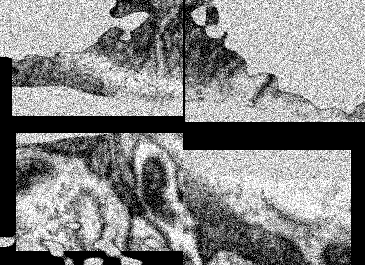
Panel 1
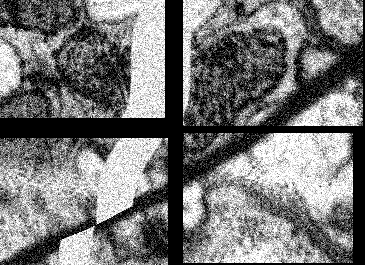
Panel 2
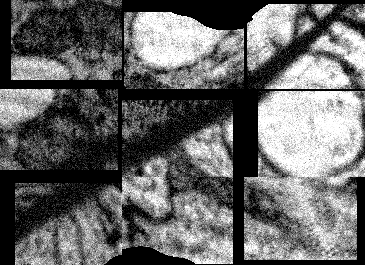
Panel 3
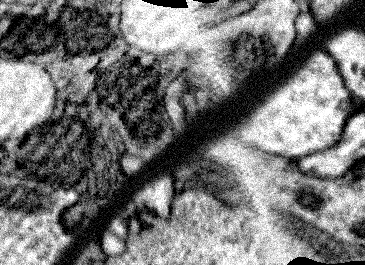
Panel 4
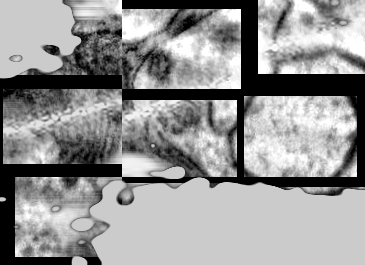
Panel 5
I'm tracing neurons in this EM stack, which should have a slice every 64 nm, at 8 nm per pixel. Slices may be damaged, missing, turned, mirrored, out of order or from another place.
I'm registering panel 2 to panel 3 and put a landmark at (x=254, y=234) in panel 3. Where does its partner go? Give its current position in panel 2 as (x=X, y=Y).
(x=273, y=233)

